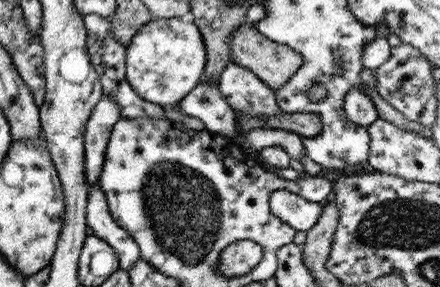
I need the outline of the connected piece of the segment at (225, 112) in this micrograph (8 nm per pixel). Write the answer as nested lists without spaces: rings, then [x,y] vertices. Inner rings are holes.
[[[203,79],[182,101],[177,103],[182,113],[200,119],[209,132],[236,137],[235,113],[220,93],[218,82]]]

